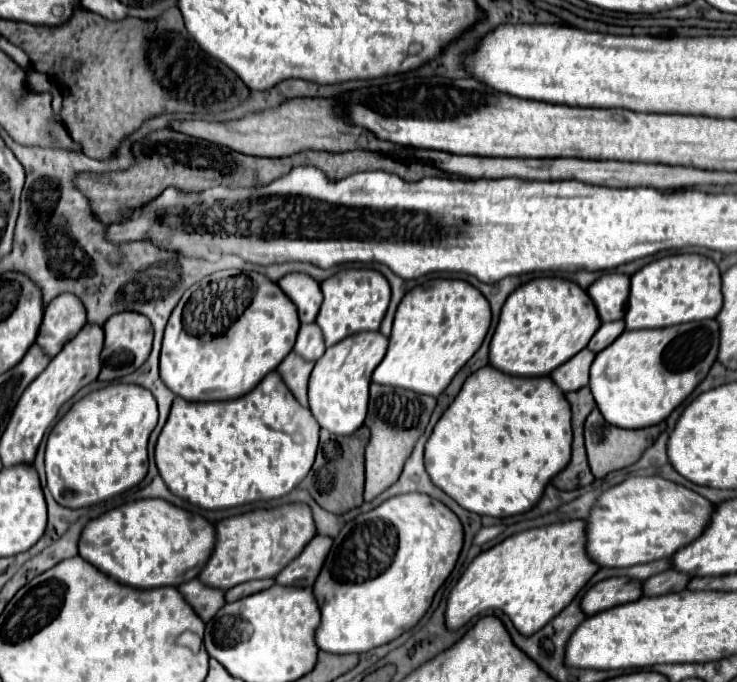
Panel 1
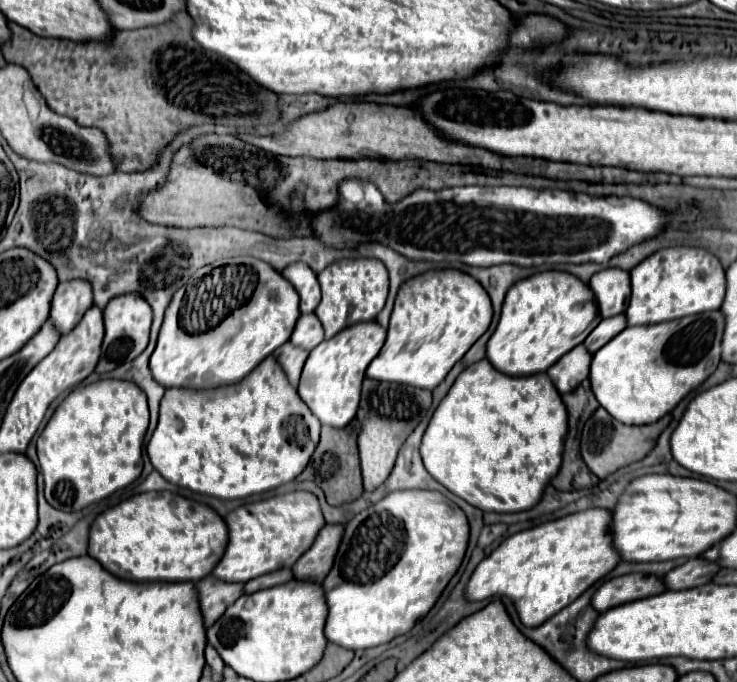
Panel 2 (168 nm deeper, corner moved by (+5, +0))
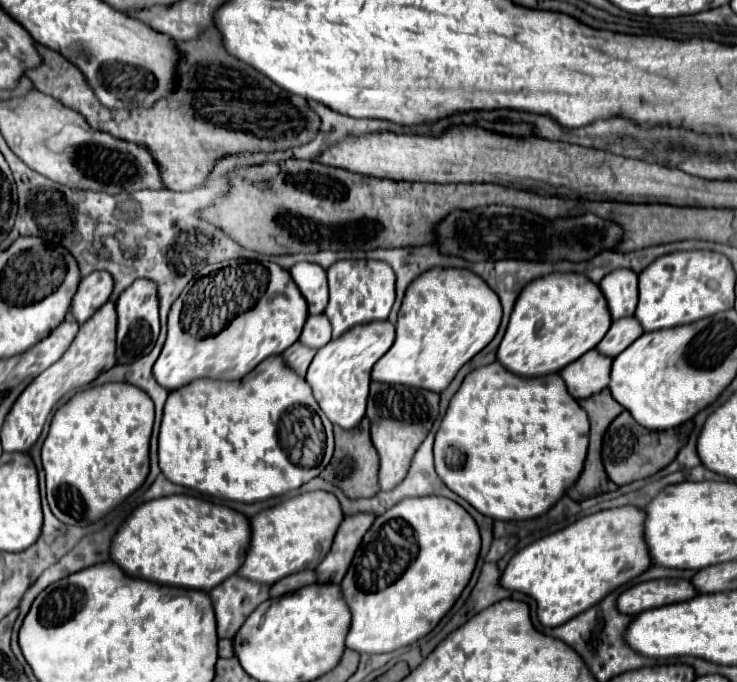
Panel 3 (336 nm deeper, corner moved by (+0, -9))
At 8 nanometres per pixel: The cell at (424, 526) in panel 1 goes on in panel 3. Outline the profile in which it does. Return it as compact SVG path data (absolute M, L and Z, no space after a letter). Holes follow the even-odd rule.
M441 496L405 498L377 516L341 582L351 610L345 646L359 654L383 654L429 634L467 586L479 548L475 520L457 502Z

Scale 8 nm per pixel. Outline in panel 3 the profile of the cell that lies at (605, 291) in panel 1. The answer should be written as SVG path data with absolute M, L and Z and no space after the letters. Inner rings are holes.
M613 270L599 282L599 288L607 298L613 320L633 316L637 306L637 274L633 270Z

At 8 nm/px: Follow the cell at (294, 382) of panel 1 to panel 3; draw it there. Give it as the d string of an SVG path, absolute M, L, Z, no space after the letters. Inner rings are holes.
M295 342L295 344L289 346L289 350L285 350L285 354L281 354L281 356L283 356L285 364L287 364L291 370L297 372L299 378L305 378L305 372L307 372L307 368L309 368L313 356L315 356L315 350L305 348L303 344Z

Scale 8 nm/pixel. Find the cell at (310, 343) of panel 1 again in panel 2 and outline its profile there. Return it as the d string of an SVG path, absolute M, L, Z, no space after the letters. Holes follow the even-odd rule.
M314 313L302 315L290 337L290 343L296 347L302 347L306 351L312 351L322 341L324 341L324 329L322 329L320 319Z

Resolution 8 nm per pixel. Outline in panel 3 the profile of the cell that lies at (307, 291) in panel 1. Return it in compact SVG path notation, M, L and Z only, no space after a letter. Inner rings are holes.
M299 262L289 270L297 288L309 304L309 314L323 314L327 306L327 276L319 264Z

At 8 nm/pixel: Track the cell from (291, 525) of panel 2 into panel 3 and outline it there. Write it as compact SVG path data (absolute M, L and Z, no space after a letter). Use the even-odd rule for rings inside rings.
M321 490L305 492L281 502L279 506L261 510L249 520L251 524L249 550L245 562L237 570L237 576L247 578L251 582L273 584L289 574L301 570L313 570L331 548L333 536L341 522L343 522L343 512L337 498Z

